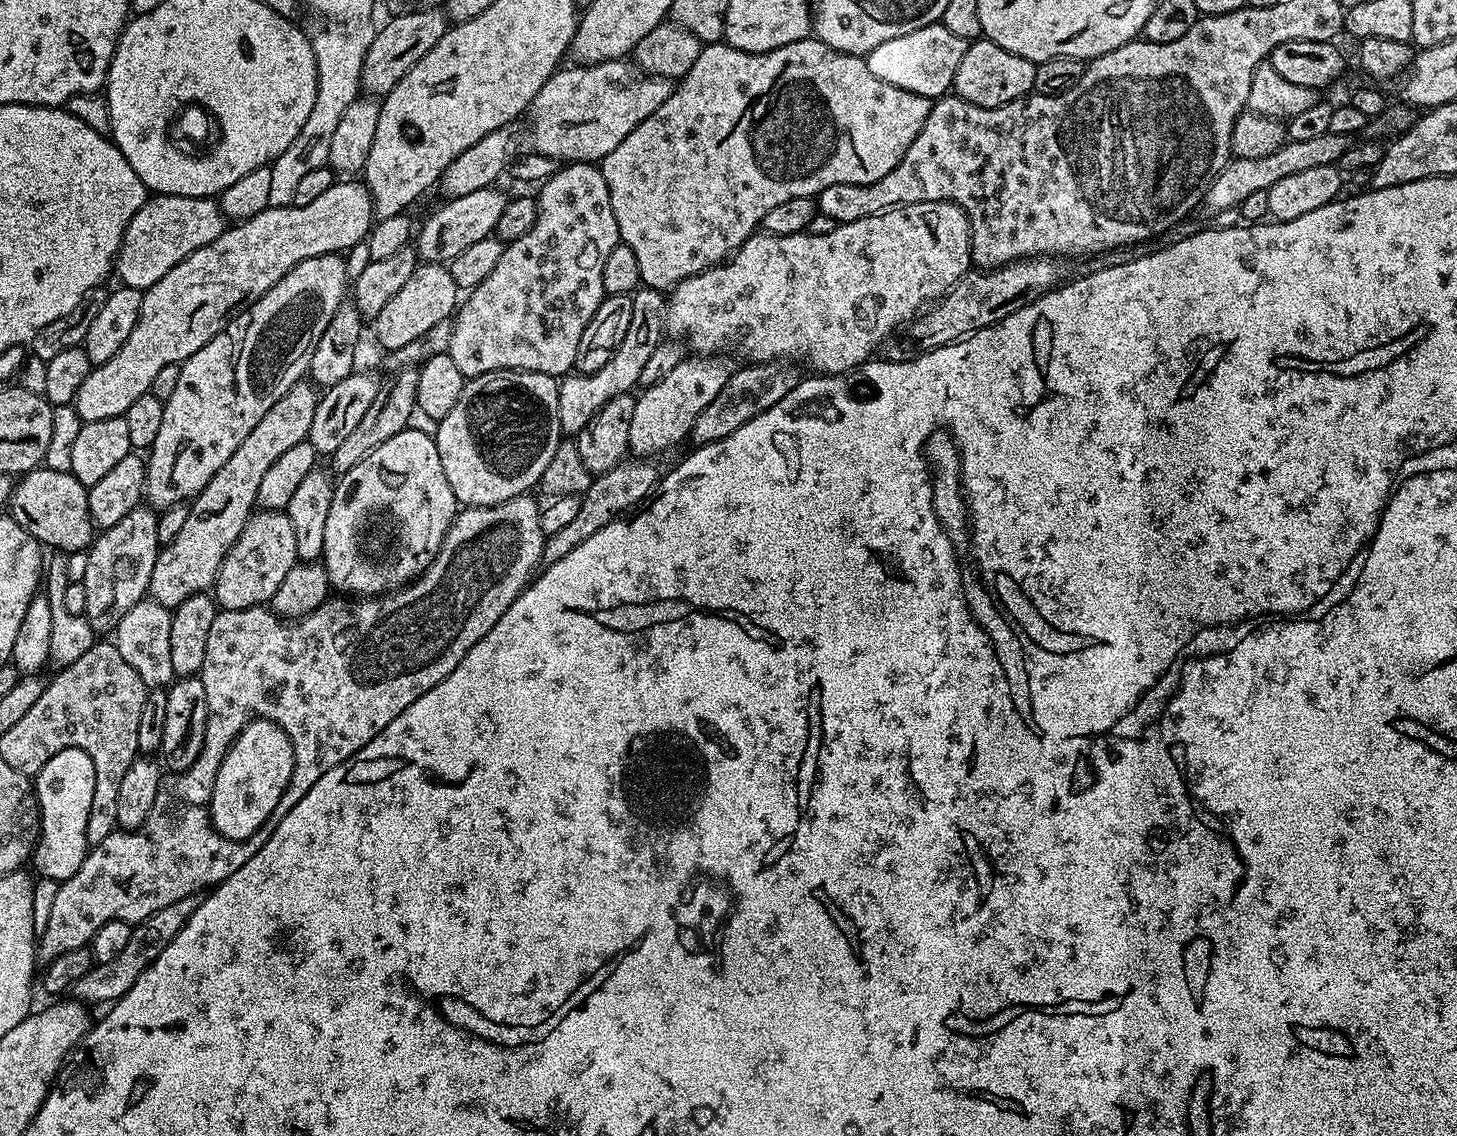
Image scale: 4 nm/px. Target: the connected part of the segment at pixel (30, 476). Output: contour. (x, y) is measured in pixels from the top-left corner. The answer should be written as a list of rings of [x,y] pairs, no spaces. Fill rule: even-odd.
[[[41,466],[25,472],[19,477],[12,490],[10,501],[10,515],[22,530],[26,530],[34,539],[39,540],[45,549],[55,550],[57,553],[83,552],[94,539],[94,525],[88,505],[88,488],[78,478],[74,478],[71,471],[59,472],[56,468]]]

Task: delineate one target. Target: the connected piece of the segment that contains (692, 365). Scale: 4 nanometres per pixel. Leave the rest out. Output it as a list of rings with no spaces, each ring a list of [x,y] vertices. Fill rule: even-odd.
[[[720,354],[686,358],[678,362],[678,366],[674,366],[674,370],[662,378],[662,382],[654,382],[654,386],[643,389],[636,396],[628,443],[628,451],[633,457],[656,458],[652,456],[689,439],[694,422],[698,422],[698,414],[702,414],[702,410],[706,410],[706,406],[718,398],[718,390],[726,386],[733,374],[733,365],[728,365],[724,359]]]

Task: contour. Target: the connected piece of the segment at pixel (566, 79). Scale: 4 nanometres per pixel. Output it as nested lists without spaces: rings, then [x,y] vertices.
[[[627,59],[607,60],[601,64],[585,64],[583,66],[561,67],[538,90],[532,99],[530,117],[532,116],[532,144],[537,153],[548,156],[557,162],[599,162],[606,154],[610,154],[637,128],[666,98],[670,98],[673,81],[661,76],[647,76]]]

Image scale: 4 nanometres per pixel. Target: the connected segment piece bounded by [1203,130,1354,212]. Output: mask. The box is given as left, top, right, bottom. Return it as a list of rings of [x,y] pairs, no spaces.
[[[1321,130],[1317,136],[1308,136],[1305,140],[1289,139],[1287,143],[1264,158],[1233,158],[1228,165],[1214,178],[1214,182],[1208,187],[1208,193],[1204,196],[1203,203],[1208,204],[1212,212],[1224,212],[1227,208],[1239,209],[1246,197],[1255,192],[1267,192],[1274,182],[1286,178],[1290,174],[1298,174],[1301,170],[1311,170],[1314,166],[1339,165],[1342,154],[1351,148],[1354,143],[1352,136],[1334,134],[1327,130]]]

